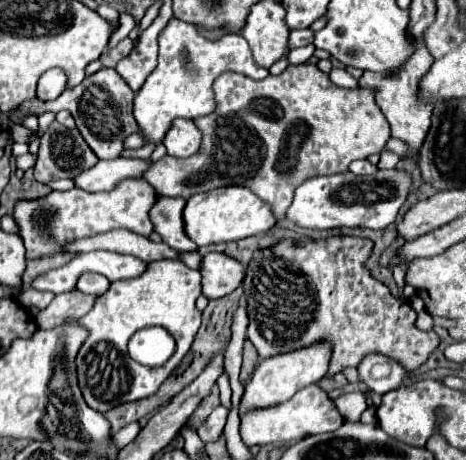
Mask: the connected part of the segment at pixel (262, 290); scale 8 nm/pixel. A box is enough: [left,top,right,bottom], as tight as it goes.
[242,235,438,375]

